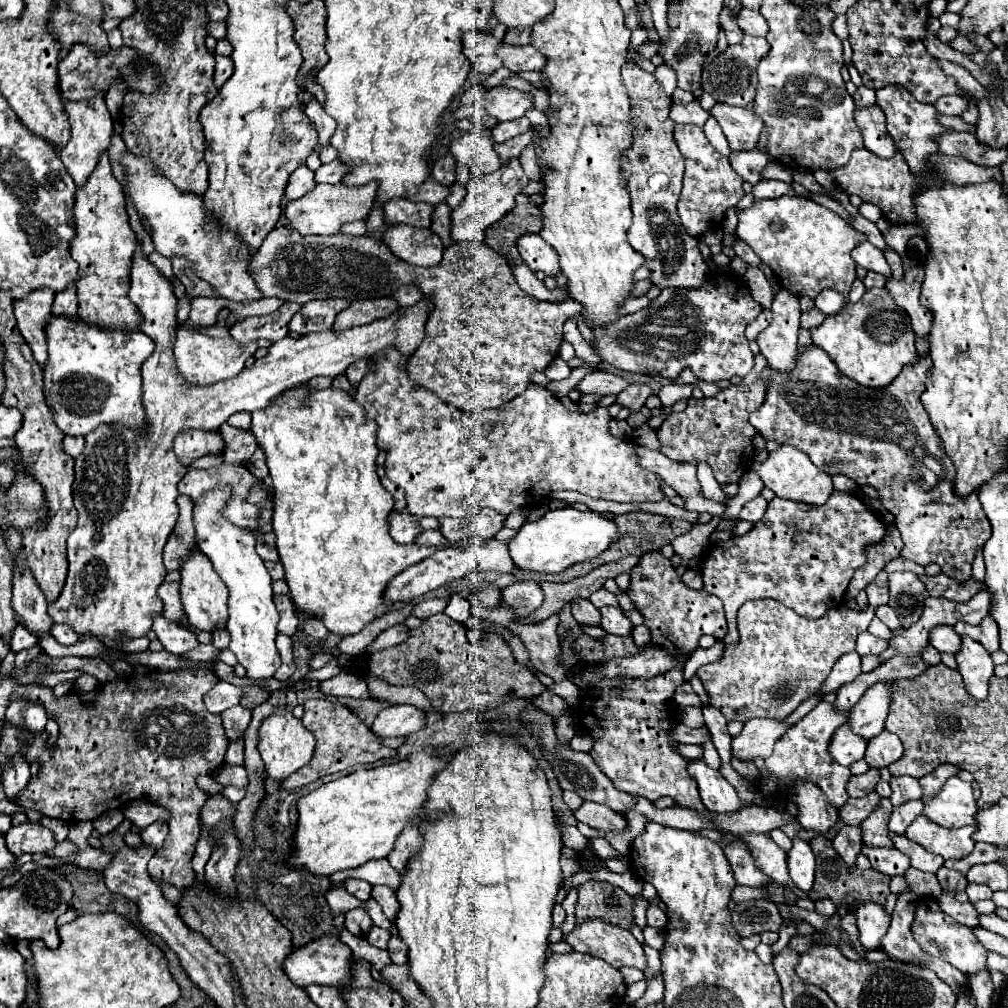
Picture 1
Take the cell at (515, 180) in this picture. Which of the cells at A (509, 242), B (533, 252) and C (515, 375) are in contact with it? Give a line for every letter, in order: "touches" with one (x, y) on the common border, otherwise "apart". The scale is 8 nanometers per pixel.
A: touches (501, 217)
B: apart
C: touches (469, 240)

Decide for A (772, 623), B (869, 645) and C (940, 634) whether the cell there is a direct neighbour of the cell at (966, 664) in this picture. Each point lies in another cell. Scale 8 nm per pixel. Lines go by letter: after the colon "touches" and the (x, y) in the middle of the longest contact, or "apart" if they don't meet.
A: apart
B: apart
C: touches (960, 646)

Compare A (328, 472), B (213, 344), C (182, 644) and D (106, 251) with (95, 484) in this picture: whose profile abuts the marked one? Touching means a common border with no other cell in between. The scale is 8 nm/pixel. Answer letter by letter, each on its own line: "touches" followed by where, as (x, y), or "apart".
A: touches (277, 397)
B: touches (184, 376)
C: touches (153, 617)
D: touches (129, 288)

